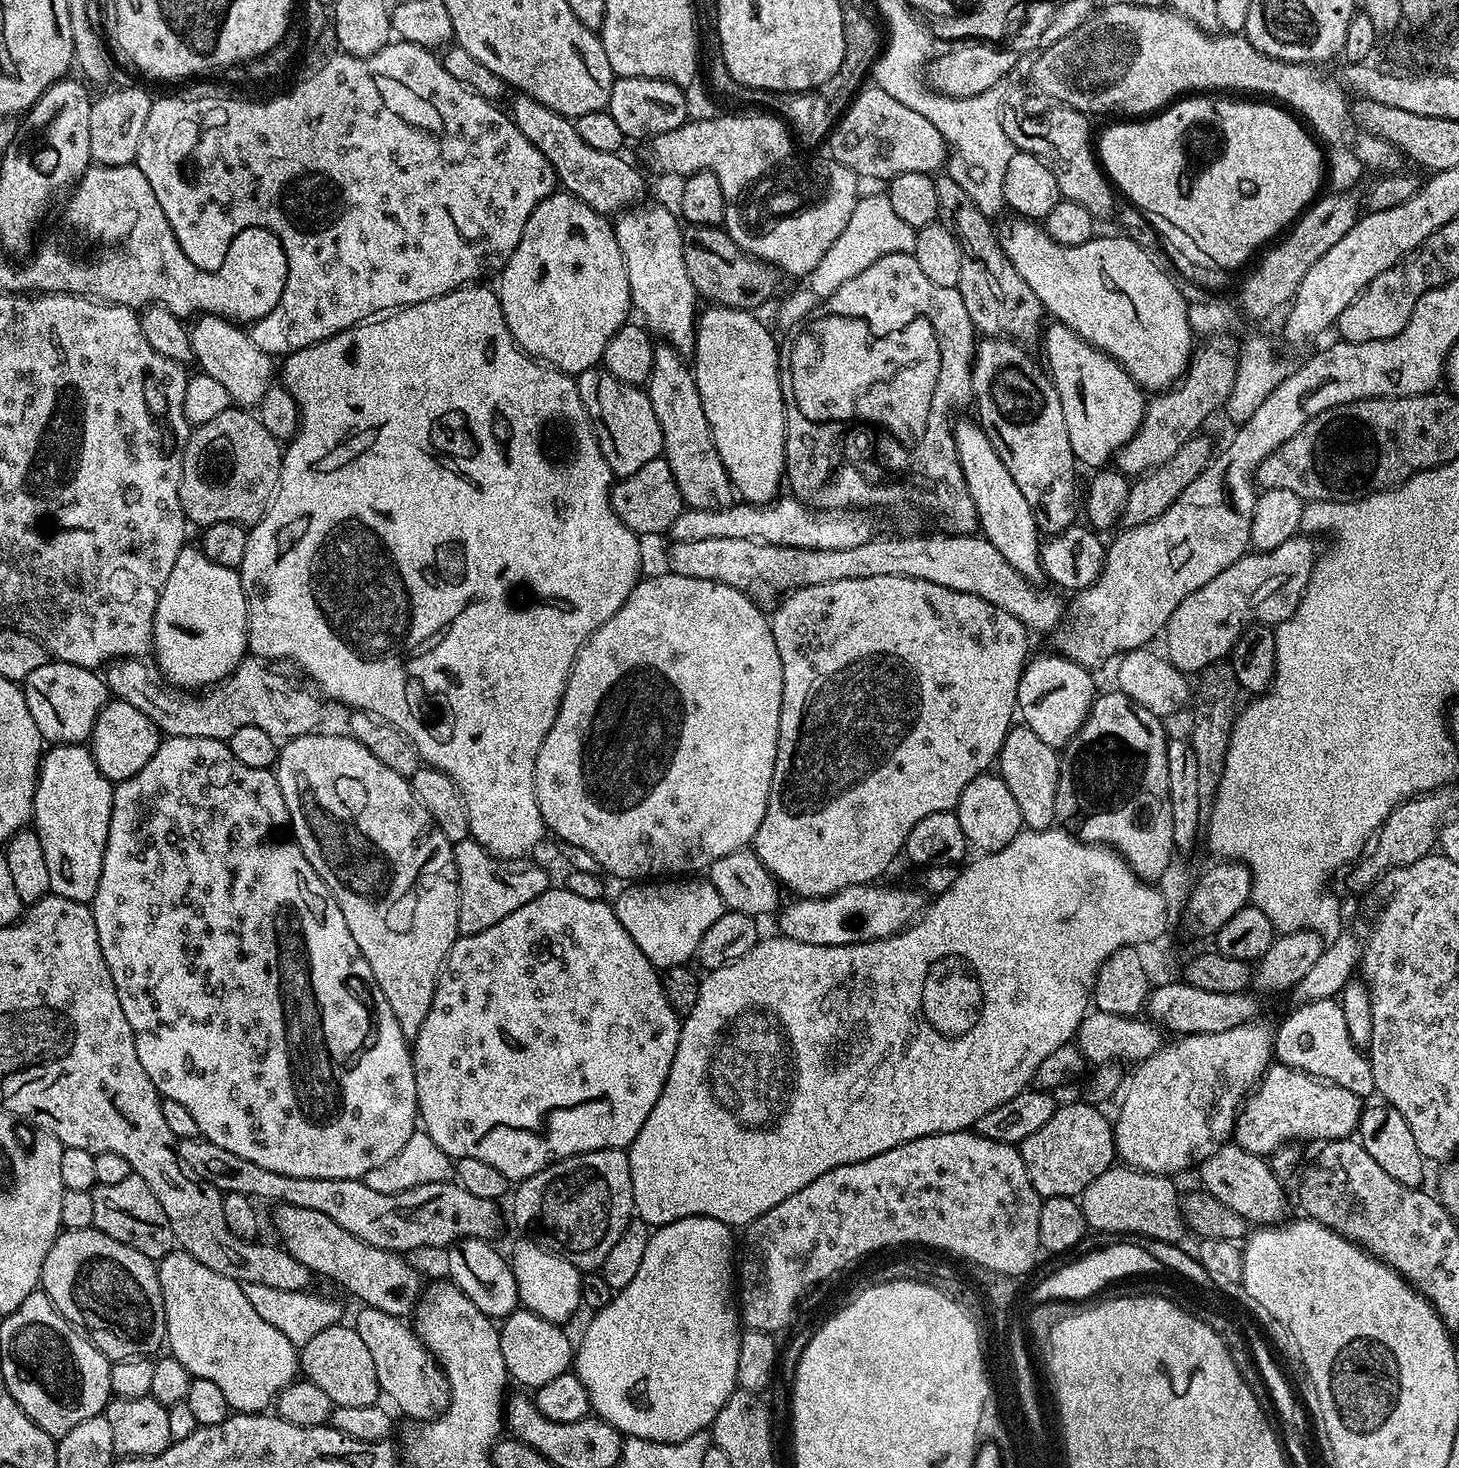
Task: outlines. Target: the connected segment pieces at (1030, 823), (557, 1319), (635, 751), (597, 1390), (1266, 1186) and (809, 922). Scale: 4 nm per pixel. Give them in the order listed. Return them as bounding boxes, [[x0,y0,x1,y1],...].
[[998,726,1060,832],[510,1238,581,1325],[536,570,782,882],[574,1216,742,1442],[1199,1142,1288,1226],[779,883,926,946]]

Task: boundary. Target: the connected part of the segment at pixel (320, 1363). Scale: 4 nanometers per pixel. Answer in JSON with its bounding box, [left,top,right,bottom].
[298,1322,382,1408]

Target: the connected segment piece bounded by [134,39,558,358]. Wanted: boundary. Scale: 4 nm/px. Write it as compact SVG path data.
M397 39L395 42L389 42L382 50L378 50L369 56L335 54L327 57L321 64L324 65L317 72L312 72L305 80L298 81L289 90L288 96L276 96L273 100L266 101L265 104L259 104L256 100L231 100L228 96L200 96L197 100L179 100L176 96L168 96L165 100L153 99L150 118L146 118L146 127L142 130L142 142L138 142L138 154L134 161L136 167L142 170L142 174L146 174L146 182L150 182L150 190L154 190L154 198L158 198L158 206L162 206L162 214L166 214L166 218L170 222L170 230L174 230L174 238L178 238L178 246L182 246L182 254L186 254L186 258L190 258L190 262L194 262L194 266L198 266L207 272L218 271L230 250L230 242L239 232L247 228L265 228L280 239L288 263L284 293L282 298L278 298L278 306L274 306L274 310L270 310L270 314L266 314L261 320L255 321L250 328L254 346L258 346L258 350L262 350L267 356L273 358L283 358L289 356L292 352L302 350L306 346L314 346L342 330L373 319L377 314L384 314L389 310L409 308L422 302L430 302L434 298L445 296L447 292L455 292L456 289L471 285L473 282L483 281L480 279L483 276L490 275L491 272L492 275L499 274L506 266L510 254L514 254L514 250L518 246L518 238L526 226L526 218L530 218L530 214L534 214L534 206L538 206L538 202L545 200L548 195L557 191L558 188L556 171L552 169L550 162L542 154L542 150L538 150L538 146L534 146L530 142L530 138L526 138L526 134L522 134L522 130L518 130L518 126L512 121L511 115L505 109L503 112L500 106L497 106L493 101L482 98L472 89L465 86L458 78L452 77L444 69L444 65L438 59L435 51L412 44L409 40Z

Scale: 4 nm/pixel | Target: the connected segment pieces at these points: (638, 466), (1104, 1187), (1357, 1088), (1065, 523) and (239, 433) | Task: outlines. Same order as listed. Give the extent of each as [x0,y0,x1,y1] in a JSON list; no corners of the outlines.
[[576,366,664,477],[1078,1166,1186,1244],[1274,1000,1376,1098],[972,338,1078,534],[180,406,282,526]]

